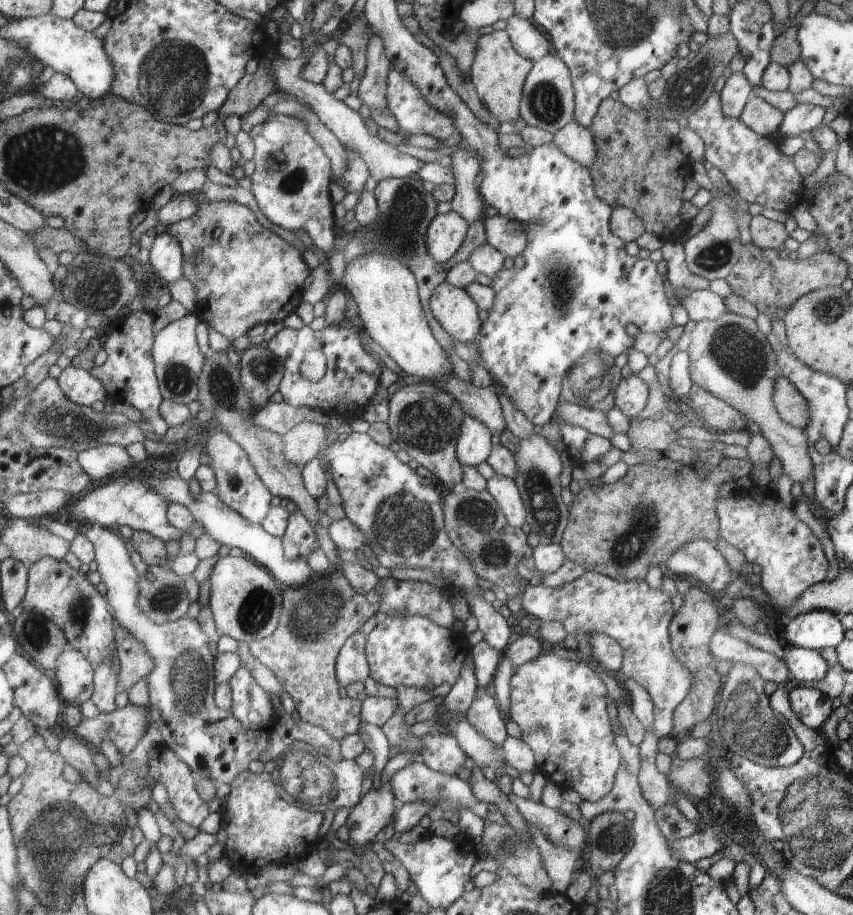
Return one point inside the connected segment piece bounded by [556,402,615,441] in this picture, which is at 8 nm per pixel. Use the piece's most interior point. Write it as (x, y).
(595, 421)

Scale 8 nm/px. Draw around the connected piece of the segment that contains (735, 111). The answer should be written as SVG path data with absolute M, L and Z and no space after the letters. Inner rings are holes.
M742 71L732 73L719 92L724 113L730 118L739 118L743 108L754 95L753 86L748 82Z

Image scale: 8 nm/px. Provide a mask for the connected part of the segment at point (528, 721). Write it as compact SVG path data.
M552 653L538 655L534 660L515 668L510 679L510 708L507 719L511 719L522 731L521 739L532 749L539 772L548 781L558 785L562 791L575 790L588 802L598 802L613 789L614 776L620 769L620 754L614 744L614 734L608 718L608 693L606 684L598 674L584 664L584 660L573 661L558 658Z

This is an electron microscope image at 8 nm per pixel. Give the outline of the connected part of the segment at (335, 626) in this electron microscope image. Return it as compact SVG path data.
M340 571L335 573L314 573L305 585L299 587L286 587L284 592L283 610L280 624L269 637L251 642L247 647L250 652L264 666L267 666L274 676L282 683L283 690L290 694L297 714L300 715L302 725L310 723L312 726L324 729L337 741L354 734L359 729L360 718L346 718L346 710L340 710L344 704L344 691L336 675L336 662L342 645L349 640L350 635L371 616L379 614L381 598L376 590L368 594L358 594L349 579Z

